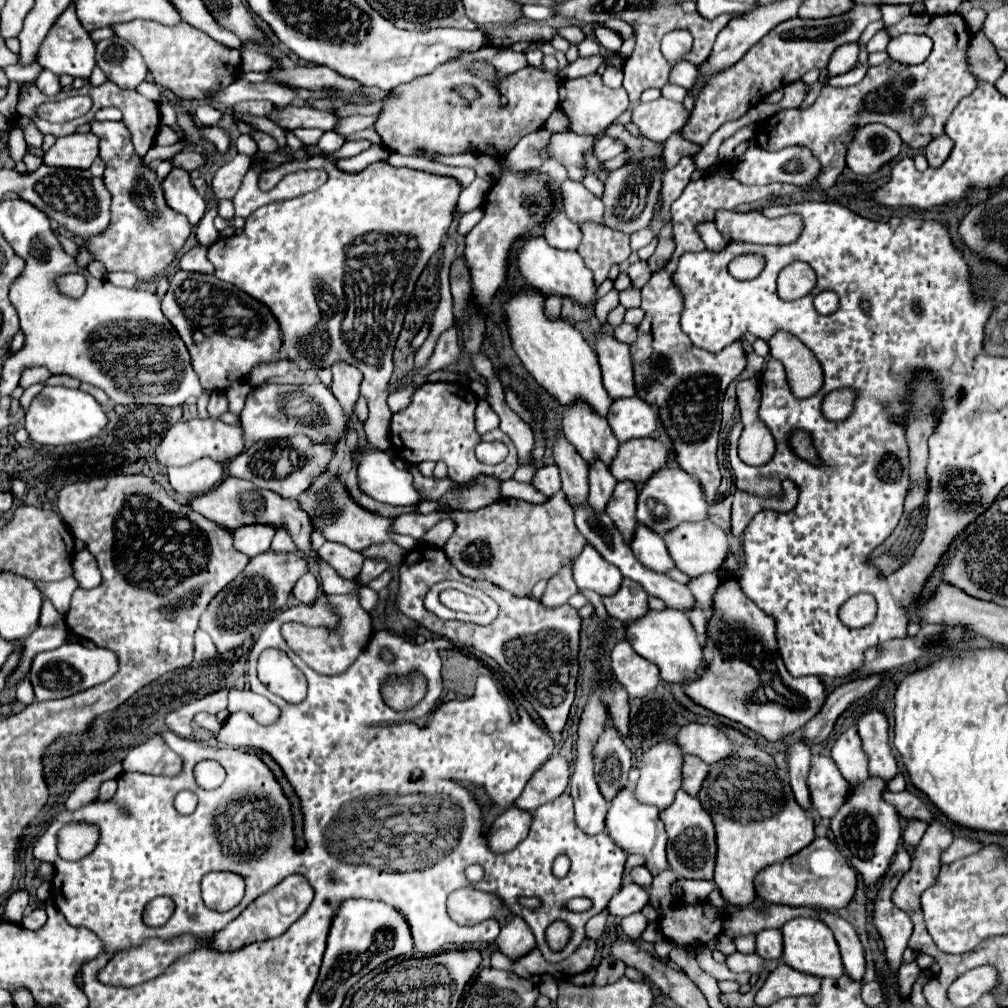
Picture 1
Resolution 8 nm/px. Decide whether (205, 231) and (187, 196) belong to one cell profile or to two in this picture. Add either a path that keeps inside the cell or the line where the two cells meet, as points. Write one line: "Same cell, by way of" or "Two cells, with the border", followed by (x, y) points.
Two cells, with the border (193, 229), (196, 229), (196, 226), (198, 226), (200, 220), (204, 217), (204, 214), (207, 212), (208, 205), (206, 198)

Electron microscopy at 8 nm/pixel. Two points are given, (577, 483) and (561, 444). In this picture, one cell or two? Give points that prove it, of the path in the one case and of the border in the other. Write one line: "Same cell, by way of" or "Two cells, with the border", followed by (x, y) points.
Same cell, by way of (570, 464)

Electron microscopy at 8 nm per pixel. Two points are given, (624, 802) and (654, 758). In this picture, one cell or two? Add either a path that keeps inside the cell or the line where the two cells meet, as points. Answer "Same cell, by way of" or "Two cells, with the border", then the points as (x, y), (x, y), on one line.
Two cells, with the border (633, 786), (633, 791), (635, 792), (636, 798), (640, 800), (640, 802), (654, 805), (656, 808), (658, 808), (659, 811)

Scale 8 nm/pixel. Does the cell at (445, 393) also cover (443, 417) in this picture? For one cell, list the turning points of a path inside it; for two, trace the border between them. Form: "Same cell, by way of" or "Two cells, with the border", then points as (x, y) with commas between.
Same cell, by way of (452, 406)

